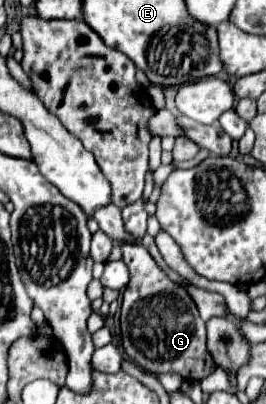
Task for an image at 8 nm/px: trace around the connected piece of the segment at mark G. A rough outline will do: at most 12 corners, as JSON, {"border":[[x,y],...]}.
{"border":[[142,244],[120,318],[126,356],[148,372],[202,380],[216,368],[182,286]]}

